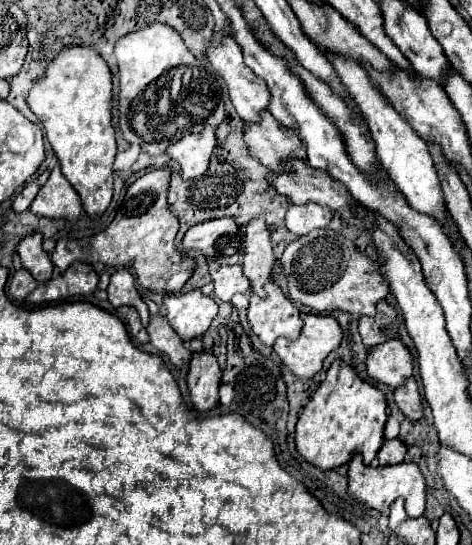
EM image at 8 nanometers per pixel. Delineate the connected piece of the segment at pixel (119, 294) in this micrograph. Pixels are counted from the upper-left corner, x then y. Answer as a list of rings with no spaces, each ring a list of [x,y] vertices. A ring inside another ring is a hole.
[[[117,269],[111,275],[111,283],[107,287],[107,299],[111,305],[133,305],[137,313],[141,315],[141,323],[147,327],[149,325],[149,311],[147,305],[143,303],[141,295],[135,289],[133,275],[129,269]]]

